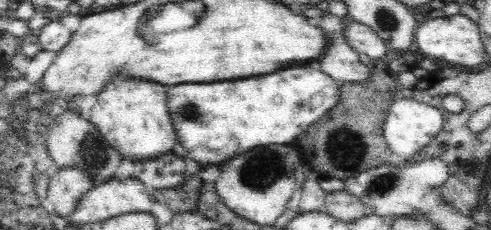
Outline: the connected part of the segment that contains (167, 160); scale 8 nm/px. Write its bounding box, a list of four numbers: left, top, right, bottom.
[132,152,186,190]

